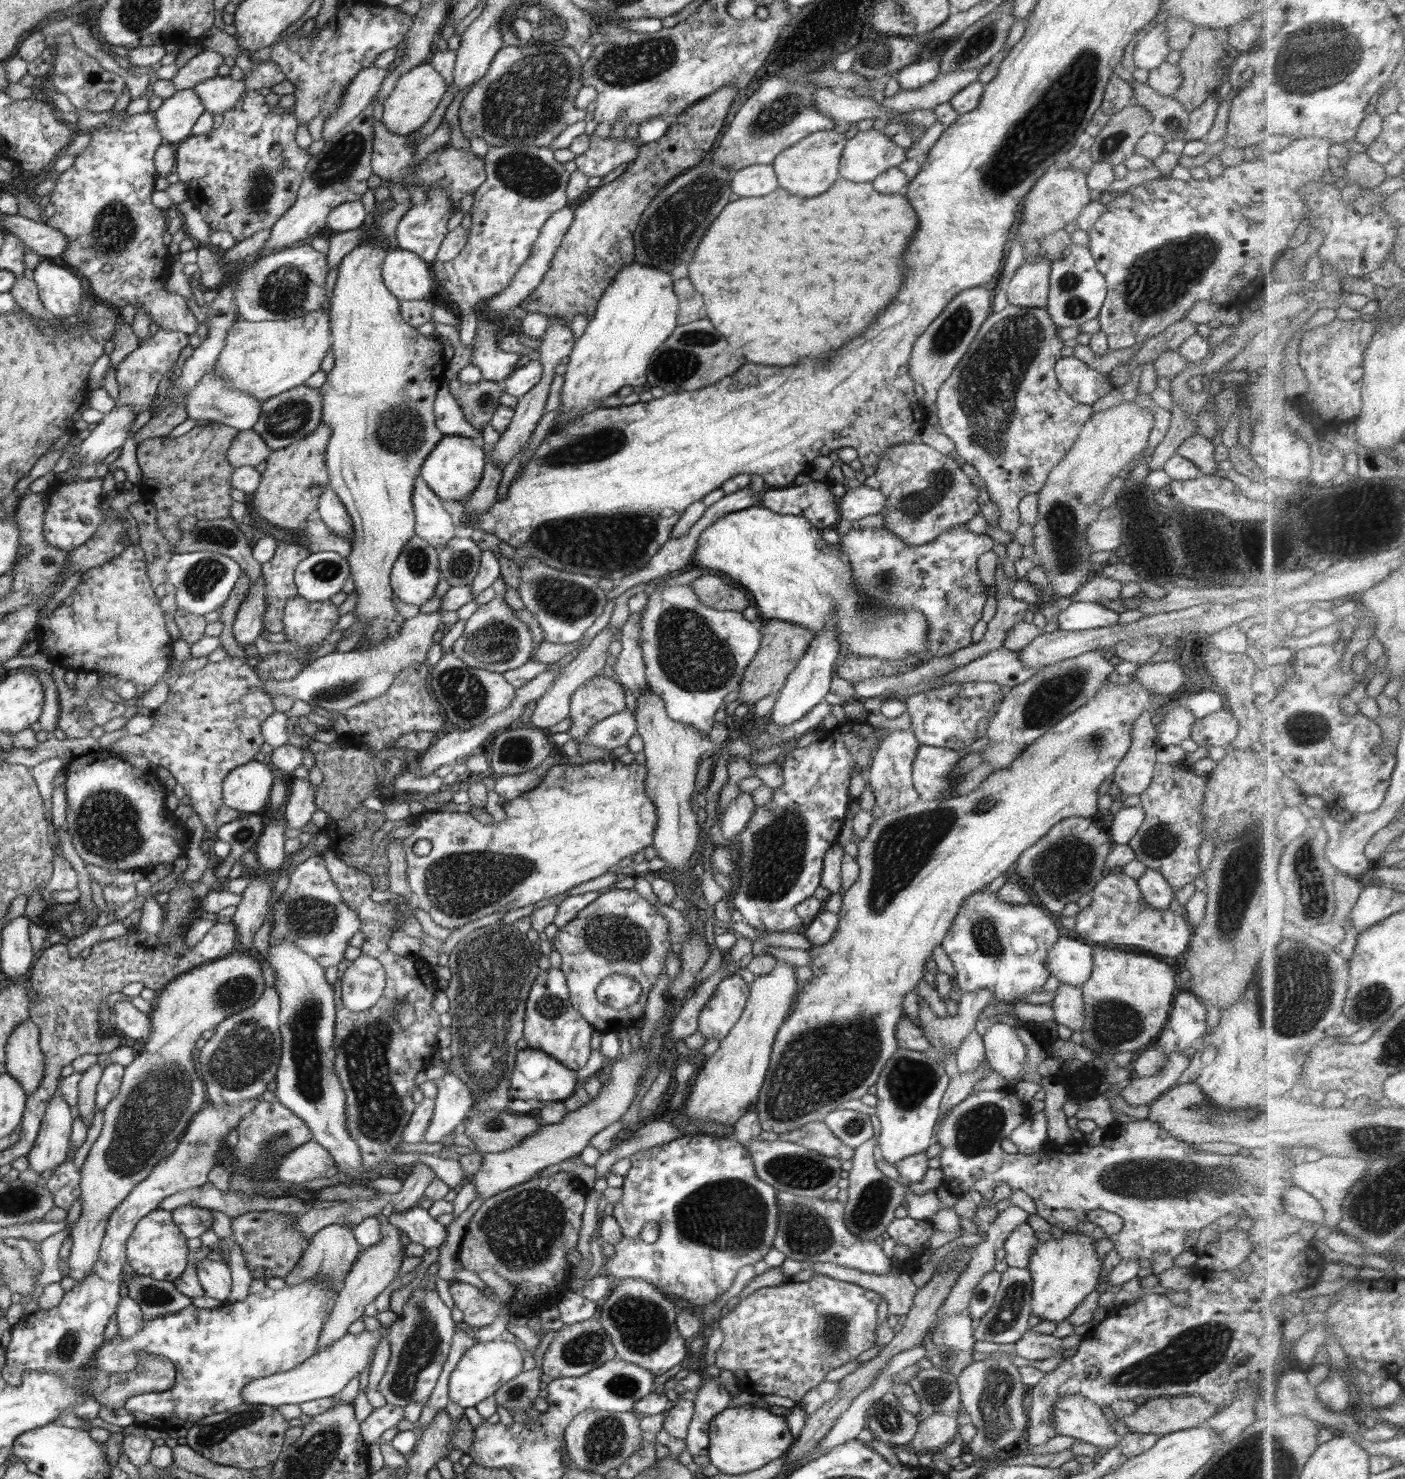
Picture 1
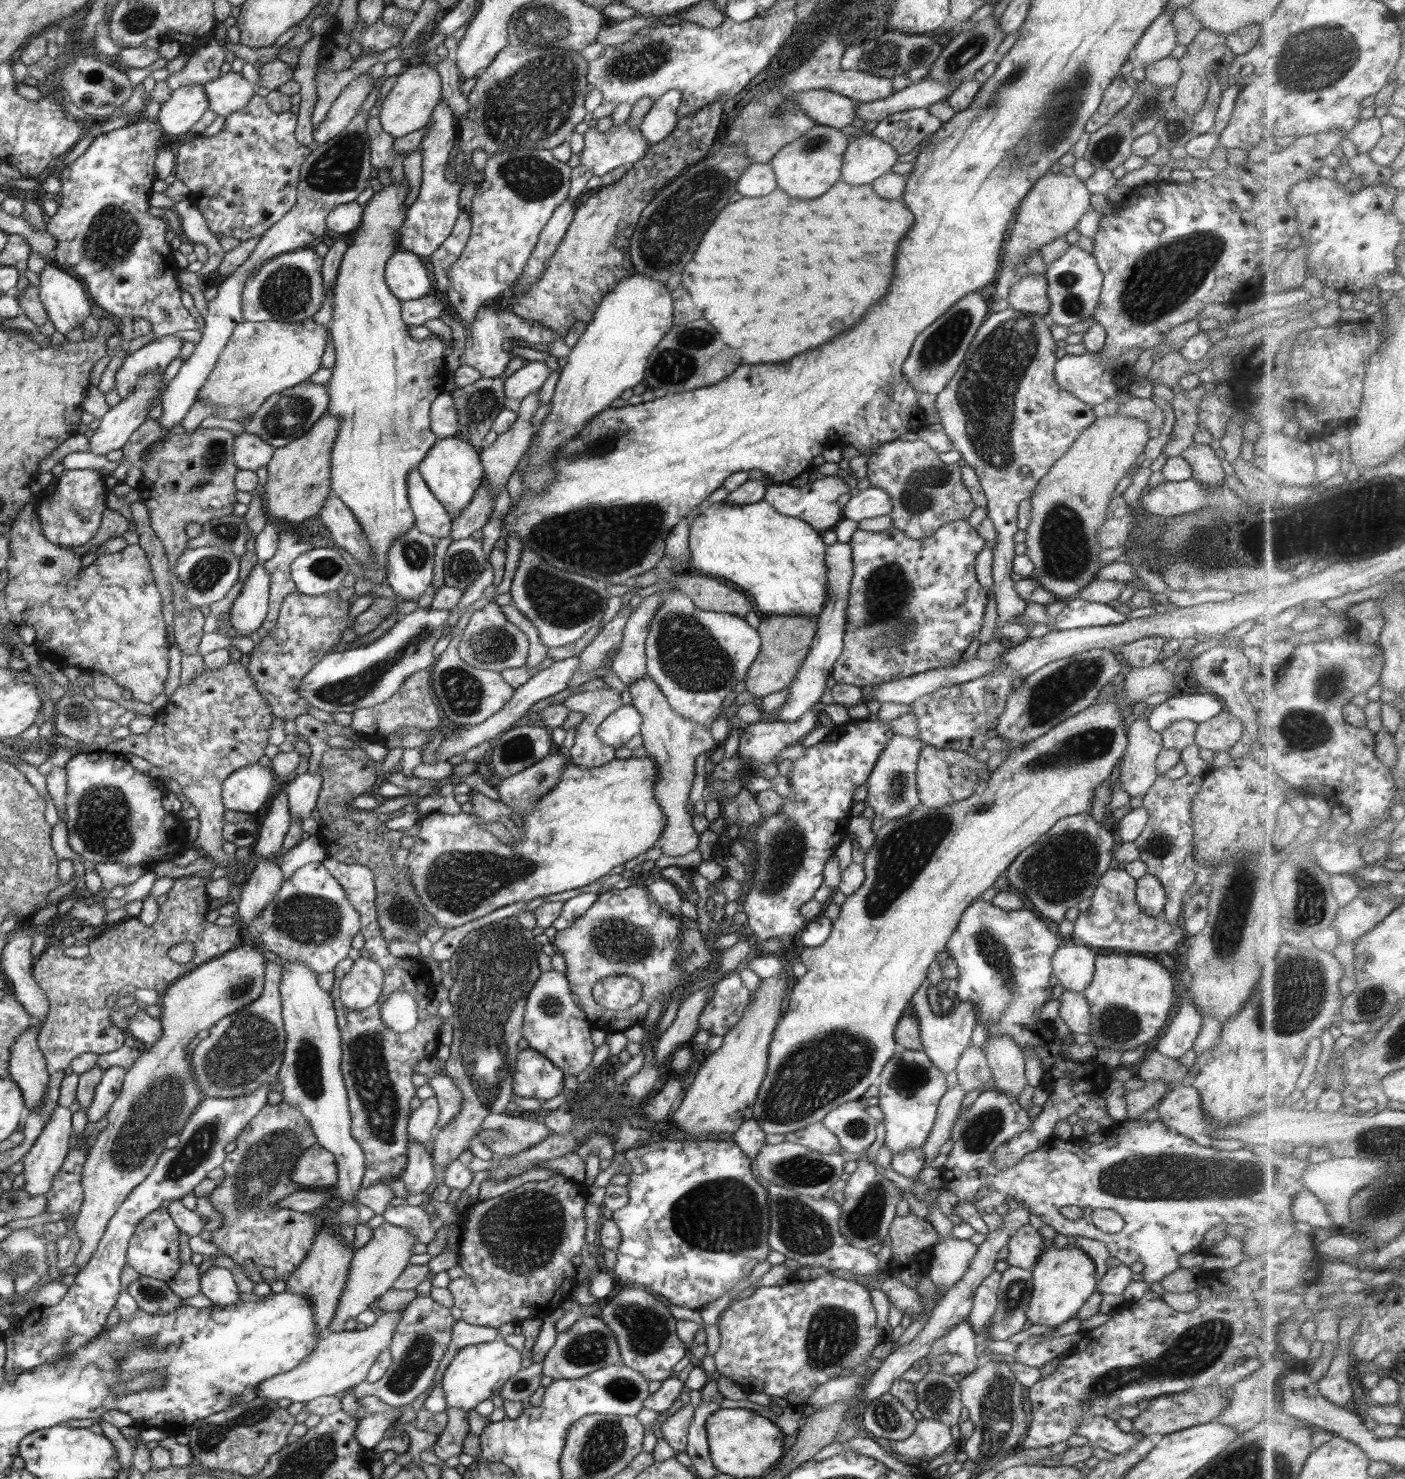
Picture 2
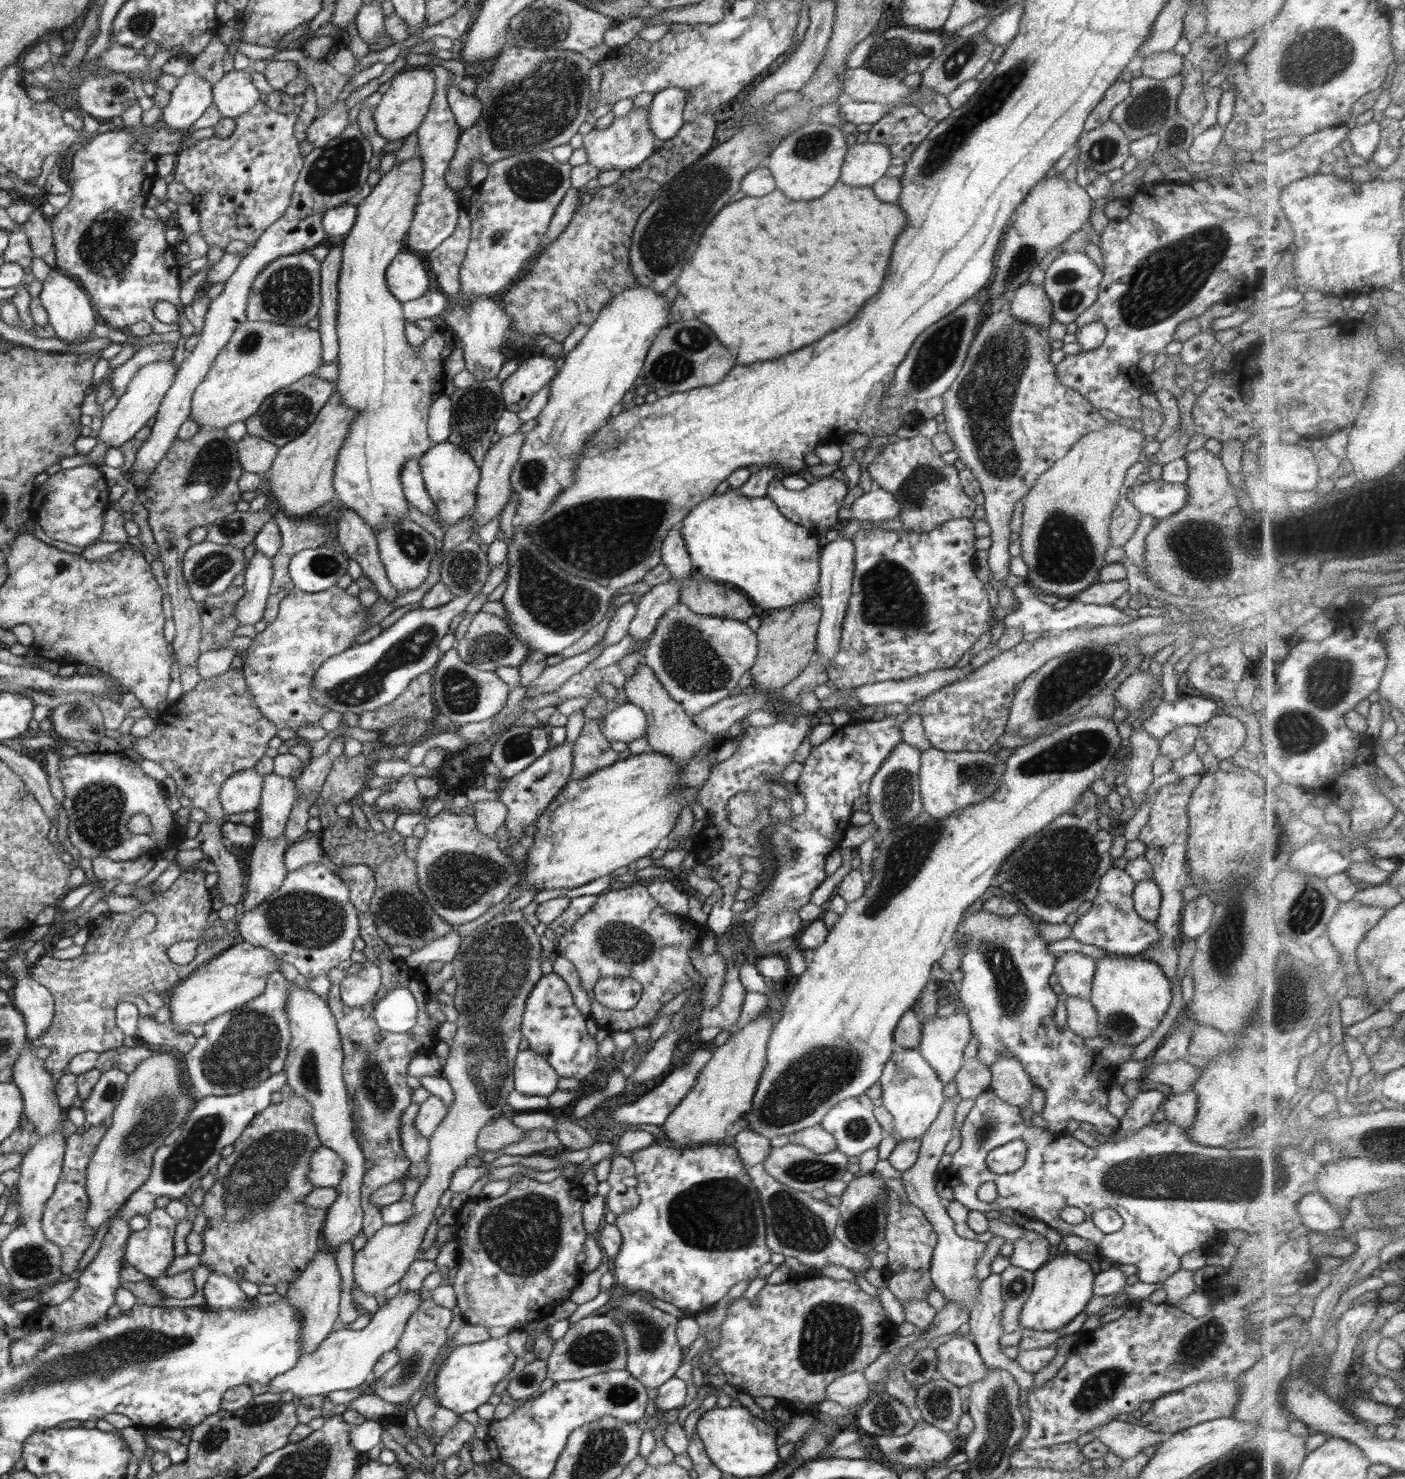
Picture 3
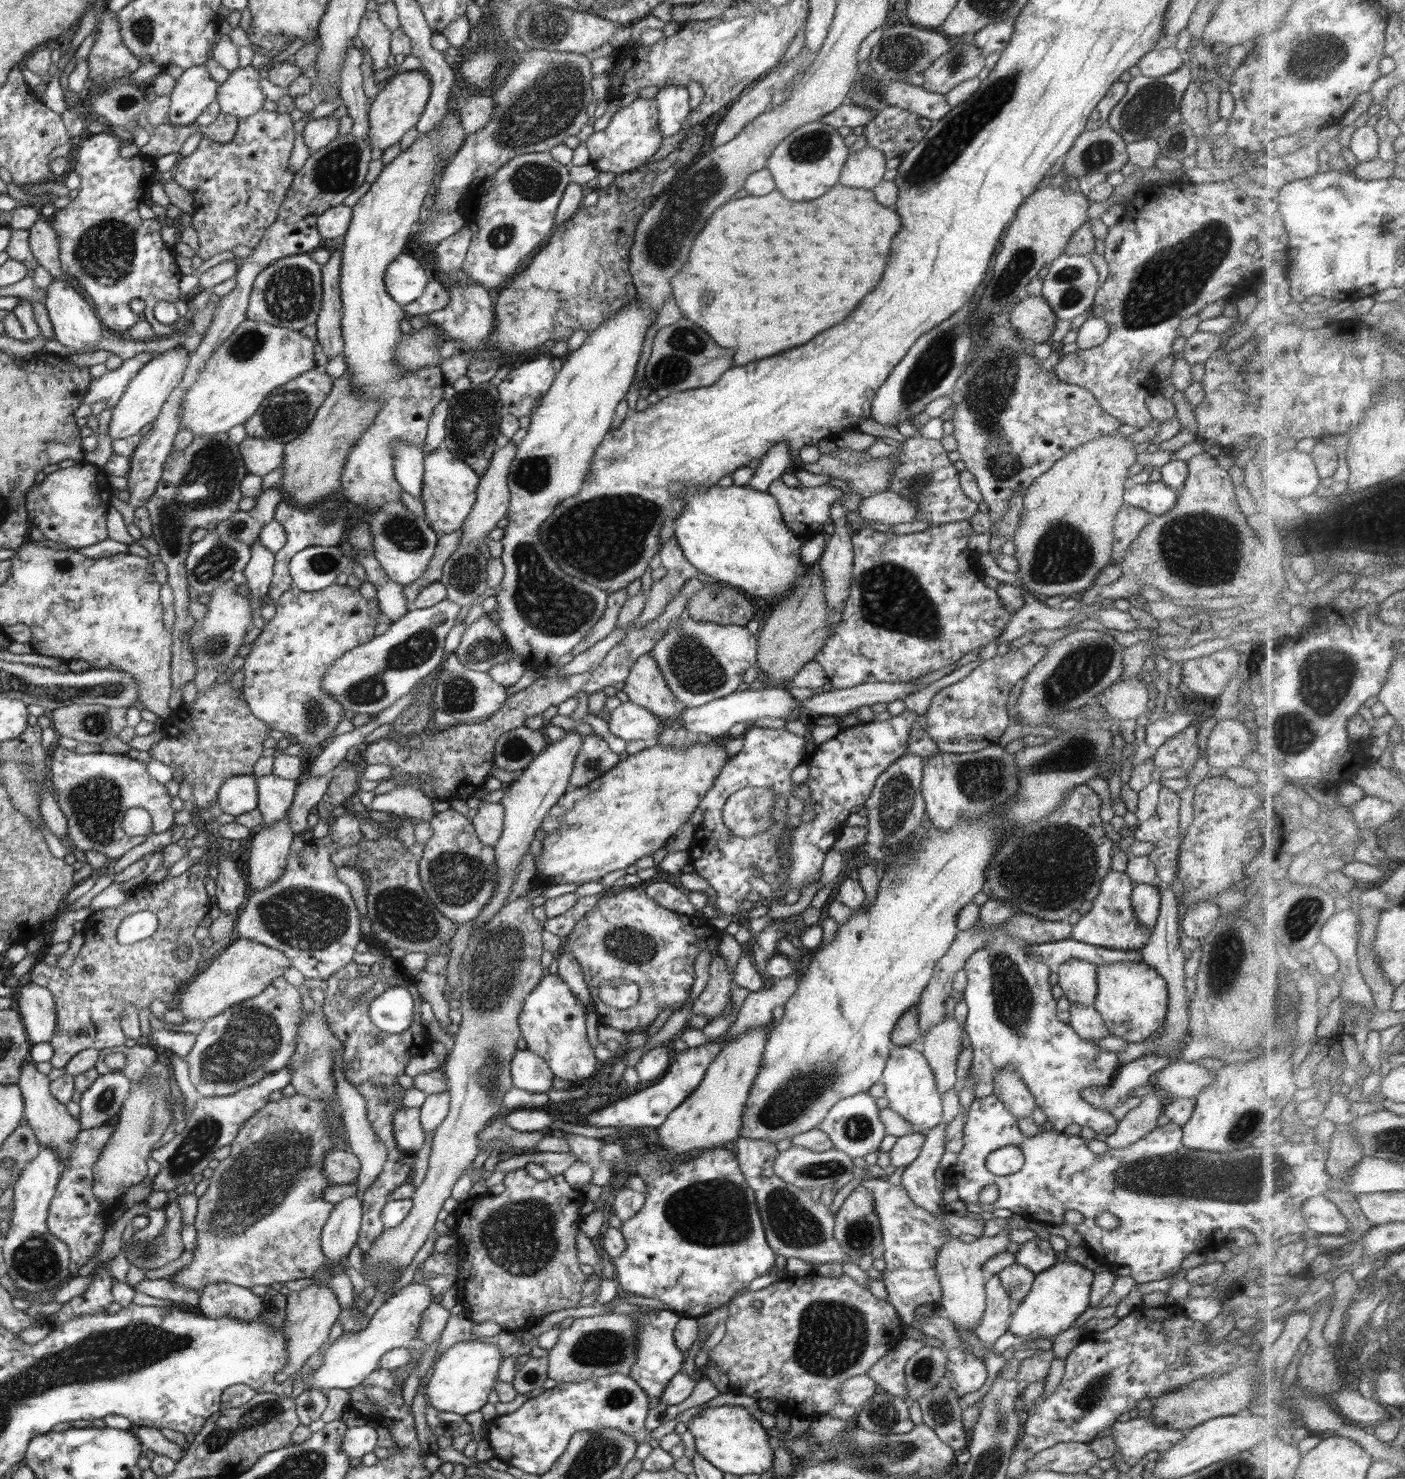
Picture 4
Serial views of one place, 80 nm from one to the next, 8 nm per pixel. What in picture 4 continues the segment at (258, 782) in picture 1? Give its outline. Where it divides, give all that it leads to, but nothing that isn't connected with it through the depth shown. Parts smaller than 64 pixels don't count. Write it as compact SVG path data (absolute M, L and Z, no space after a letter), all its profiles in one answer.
M244 775L228 779L218 793L218 806L234 817L251 813L256 808L256 776Z

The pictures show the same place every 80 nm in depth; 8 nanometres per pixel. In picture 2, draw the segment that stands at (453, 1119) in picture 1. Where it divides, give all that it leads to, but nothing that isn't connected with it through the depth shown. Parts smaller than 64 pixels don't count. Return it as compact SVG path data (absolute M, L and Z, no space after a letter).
M443 1072L430 1076L427 1083L434 1089L435 1097L440 1105L440 1116L436 1128L438 1131L445 1124L451 1123L451 1120L460 1112L461 1092L451 1078Z

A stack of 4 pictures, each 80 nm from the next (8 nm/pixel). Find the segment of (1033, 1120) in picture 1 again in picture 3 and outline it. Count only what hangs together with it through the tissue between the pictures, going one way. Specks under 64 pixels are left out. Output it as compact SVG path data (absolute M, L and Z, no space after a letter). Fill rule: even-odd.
M983 909L974 910L959 924L956 936L956 945L965 948L959 968L964 977L957 992L957 1004L965 1007L972 1035L978 1040L977 1059L990 1067L1001 1054L1015 1054L1030 1075L1032 1086L1044 1092L1044 1119L1048 1132L1065 1132L1070 1120L1078 1120L1090 1122L1099 1134L1112 1135L1119 1125L1119 1120L1107 1109L1107 1092L1114 1083L1114 1067L1097 1050L1088 1048L1073 1030L1067 1026L1062 1030L1056 1025L1053 1016L1058 995L1048 983L1056 959L1047 949L1049 943L1037 934L1032 917L1019 913L1006 917ZM1013 1140L991 1150L985 1161L994 1174L1010 1174L1022 1168L1027 1153L1027 1146L1023 1140Z

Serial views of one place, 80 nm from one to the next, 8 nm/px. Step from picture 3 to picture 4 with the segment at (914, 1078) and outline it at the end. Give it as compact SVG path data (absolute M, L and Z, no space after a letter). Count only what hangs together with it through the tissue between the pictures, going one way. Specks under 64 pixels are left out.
M896 1045L883 1070L882 1082L889 1107L912 1125L914 1133L926 1136L928 1131L942 1123L942 1094L937 1091L934 1073L923 1052Z

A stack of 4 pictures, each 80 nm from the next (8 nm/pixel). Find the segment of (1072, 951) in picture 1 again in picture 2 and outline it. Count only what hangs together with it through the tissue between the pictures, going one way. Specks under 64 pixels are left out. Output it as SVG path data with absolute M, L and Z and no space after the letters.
M1074 941L1060 943L1051 960L1053 975L1065 990L1083 993L1093 979L1097 953L1095 948Z

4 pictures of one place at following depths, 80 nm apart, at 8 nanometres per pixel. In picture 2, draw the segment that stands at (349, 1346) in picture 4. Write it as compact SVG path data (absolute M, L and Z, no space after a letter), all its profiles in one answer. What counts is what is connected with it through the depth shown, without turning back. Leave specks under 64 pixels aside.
M402 1310L384 1312L382 1316L378 1316L378 1320L372 1320L372 1325L364 1330L344 1328L338 1332L325 1332L315 1349L296 1369L264 1381L257 1387L256 1397L266 1397L276 1402L281 1398L289 1398L292 1402L307 1403L318 1396L336 1396L347 1388L365 1383L371 1367L378 1361L381 1353L391 1348L402 1315Z

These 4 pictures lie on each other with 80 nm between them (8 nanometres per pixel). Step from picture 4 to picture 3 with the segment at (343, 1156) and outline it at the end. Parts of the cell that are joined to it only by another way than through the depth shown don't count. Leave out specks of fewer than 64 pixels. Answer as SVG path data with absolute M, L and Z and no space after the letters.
M322 1145L311 1154L311 1170L307 1172L307 1177L316 1187L336 1187L343 1180L346 1166L342 1155Z

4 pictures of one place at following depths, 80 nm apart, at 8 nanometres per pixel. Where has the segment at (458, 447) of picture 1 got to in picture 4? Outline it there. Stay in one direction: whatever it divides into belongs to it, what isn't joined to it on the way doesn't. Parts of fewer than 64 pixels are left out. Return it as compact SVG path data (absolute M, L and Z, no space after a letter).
M444 446L432 452L425 453L423 487L421 501L423 502L425 518L438 534L450 534L463 525L476 500L479 478L475 470L461 458Z

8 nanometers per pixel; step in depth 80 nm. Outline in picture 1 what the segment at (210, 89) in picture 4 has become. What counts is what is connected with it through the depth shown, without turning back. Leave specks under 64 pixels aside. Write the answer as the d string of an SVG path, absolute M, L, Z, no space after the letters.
M194 89L177 90L154 111L160 134L168 144L178 144L194 134L192 126L206 113L203 99Z

